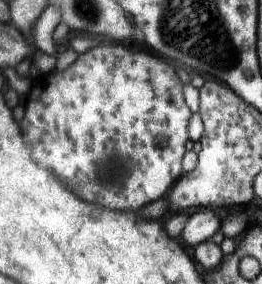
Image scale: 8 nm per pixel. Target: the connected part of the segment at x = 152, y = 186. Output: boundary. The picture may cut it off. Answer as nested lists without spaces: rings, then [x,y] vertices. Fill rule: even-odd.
[[[102,45],[88,50],[78,56],[71,66],[61,71],[49,72],[49,76],[39,78],[31,90],[29,90],[29,102],[27,102],[27,112],[23,118],[23,130],[27,130],[27,116],[29,116],[29,138],[31,142],[35,142],[35,154],[39,154],[39,162],[43,162],[45,166],[51,166],[51,170],[55,170],[55,174],[59,174],[59,178],[63,178],[63,182],[67,182],[67,186],[71,186],[71,190],[75,190],[75,194],[83,194],[83,198],[91,200],[91,202],[99,202],[101,206],[111,206],[111,210],[137,210],[141,206],[146,206],[163,198],[163,194],[167,194],[169,188],[174,188],[173,184],[179,180],[181,176],[181,158],[185,152],[185,144],[187,144],[187,122],[191,116],[191,110],[185,104],[183,98],[183,84],[175,72],[175,68],[171,64],[167,64],[165,60],[159,60],[147,52],[129,52],[123,46]]]

